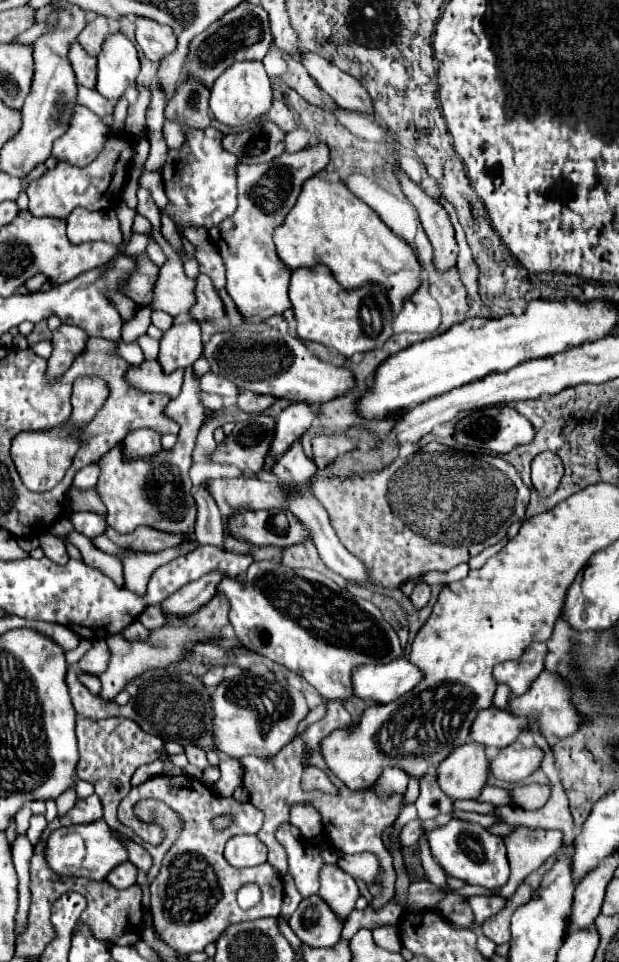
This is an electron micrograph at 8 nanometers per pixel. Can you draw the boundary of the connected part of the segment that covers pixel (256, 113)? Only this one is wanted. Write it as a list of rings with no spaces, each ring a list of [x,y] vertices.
[[[236,62],[214,82],[210,90],[212,116],[230,128],[244,126],[262,118],[264,114],[268,114],[270,104],[272,104],[272,86],[262,62]]]

